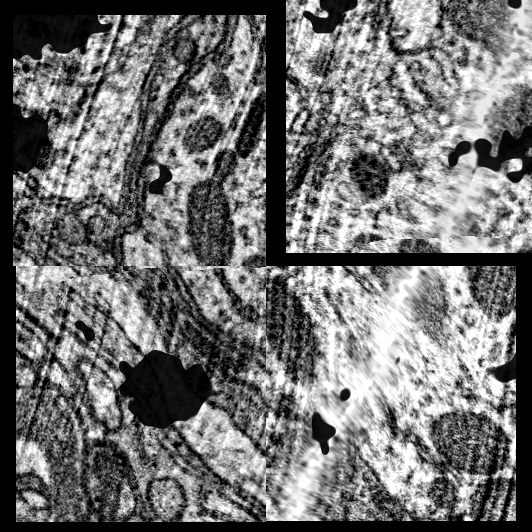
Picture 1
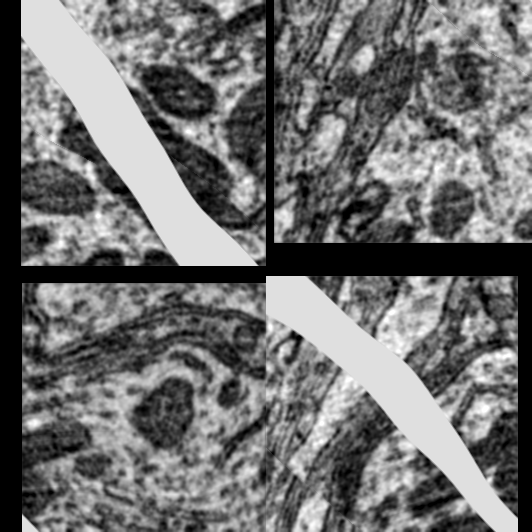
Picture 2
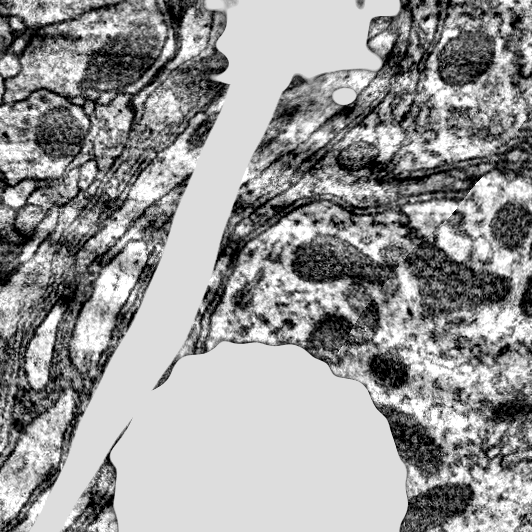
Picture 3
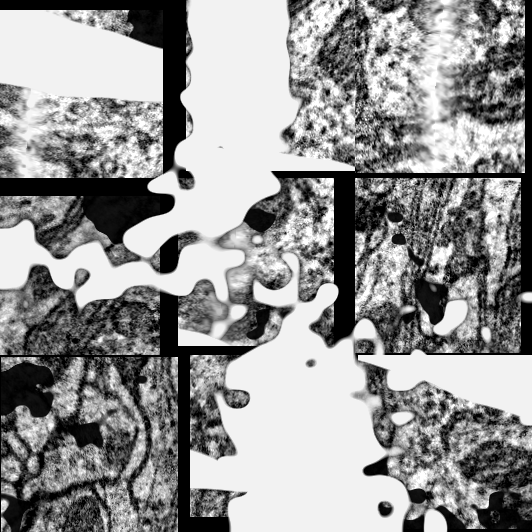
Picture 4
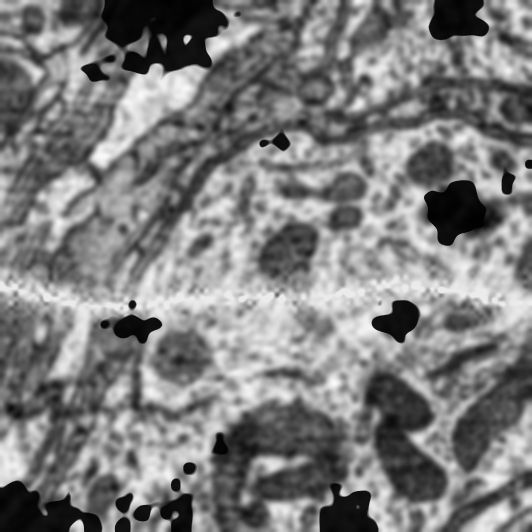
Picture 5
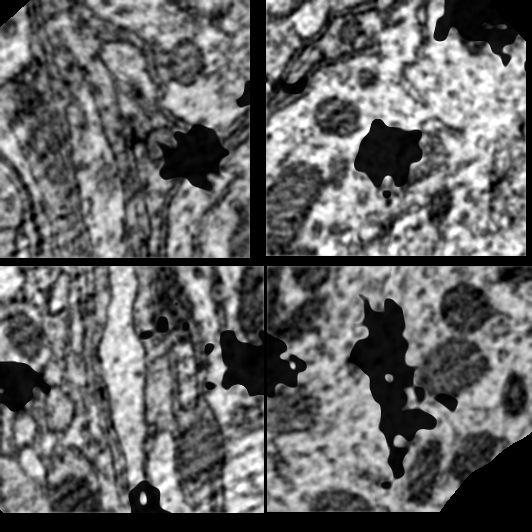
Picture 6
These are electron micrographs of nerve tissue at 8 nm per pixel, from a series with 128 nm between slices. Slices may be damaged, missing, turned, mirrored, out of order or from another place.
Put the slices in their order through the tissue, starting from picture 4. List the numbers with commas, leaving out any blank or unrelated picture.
4, 3, 5, 2, 6, 1

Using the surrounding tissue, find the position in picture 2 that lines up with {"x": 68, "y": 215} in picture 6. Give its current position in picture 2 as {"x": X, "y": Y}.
{"x": 365, "y": 309}

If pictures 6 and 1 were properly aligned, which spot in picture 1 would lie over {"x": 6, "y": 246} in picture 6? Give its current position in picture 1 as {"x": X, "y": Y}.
{"x": 27, "y": 364}

